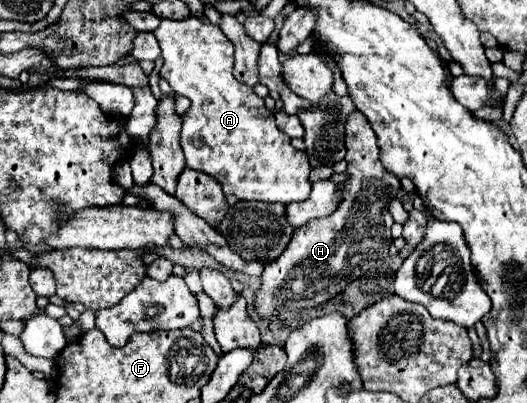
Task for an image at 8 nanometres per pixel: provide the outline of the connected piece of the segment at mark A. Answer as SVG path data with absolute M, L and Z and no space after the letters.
M197 18L189 20L161 20L155 36L163 50L163 66L159 76L169 82L175 94L191 100L189 110L183 114L181 148L187 160L187 168L213 176L225 196L237 196L239 200L257 202L303 202L311 194L309 184L309 160L307 154L291 146L291 138L285 136L273 120L273 112L267 110L265 102L253 92L253 88L241 84L233 76L233 44L221 32L219 26L203 24Z

